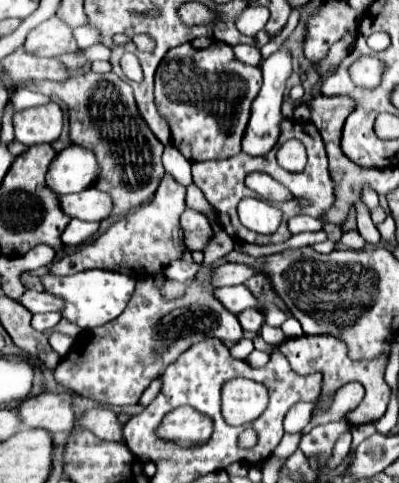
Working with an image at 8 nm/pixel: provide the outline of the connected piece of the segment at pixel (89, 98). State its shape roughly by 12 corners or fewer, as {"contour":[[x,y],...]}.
{"contour":[[113,72],[21,86],[67,104],[111,216],[155,194],[163,144]]}

